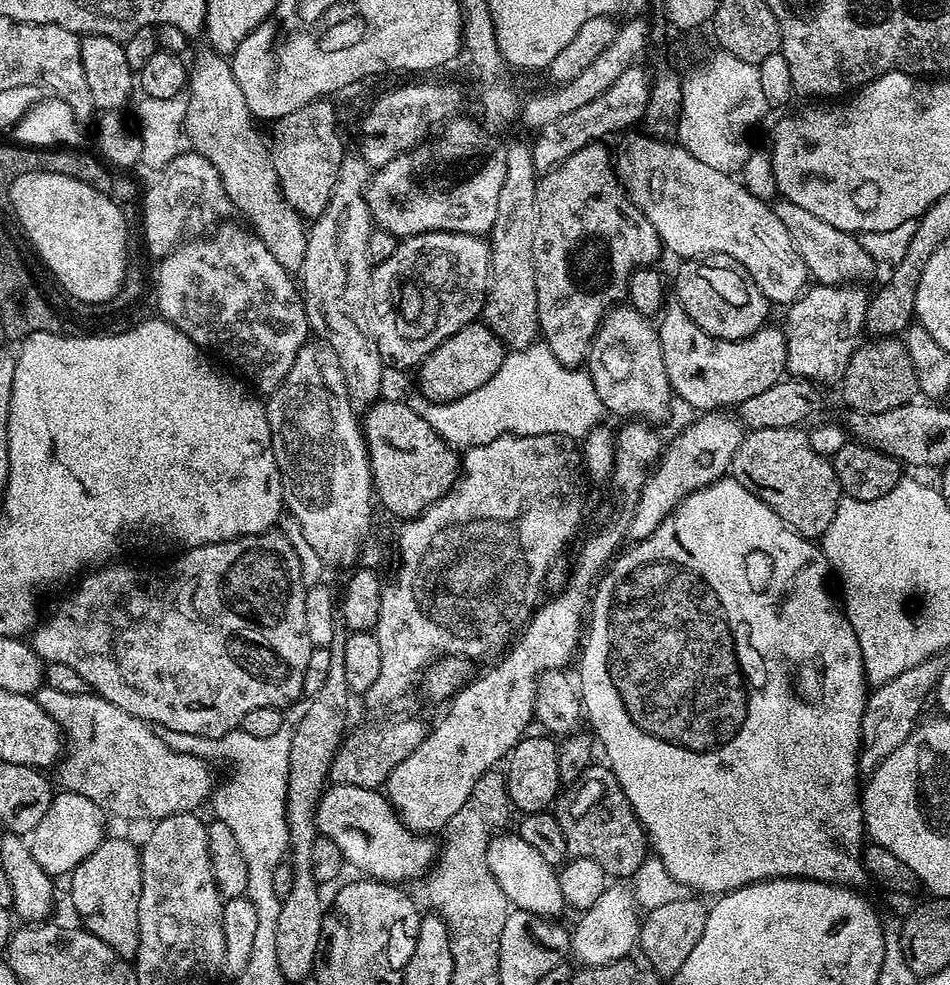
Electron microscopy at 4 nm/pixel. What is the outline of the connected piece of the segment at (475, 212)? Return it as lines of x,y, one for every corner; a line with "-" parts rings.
455,120
447,125
444,144
432,139
421,142
371,173
364,196
376,228
385,228
397,238
423,232
461,232
478,237
491,233
494,214
498,214
498,190
502,190
506,162
503,155
488,156
473,176
456,184
460,156
470,155
472,148
479,146
482,128
477,121
475,124
472,120

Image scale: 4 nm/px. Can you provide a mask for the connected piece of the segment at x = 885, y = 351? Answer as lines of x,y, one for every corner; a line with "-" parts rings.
872,338
861,343
846,366
842,381
844,400
857,412
885,412
917,399
920,387
910,362
910,354
900,338

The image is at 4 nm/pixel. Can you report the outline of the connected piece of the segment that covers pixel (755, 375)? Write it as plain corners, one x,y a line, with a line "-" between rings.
672,302
663,309
658,320
660,345
662,346
662,362
666,362
666,374
670,378
670,386
677,397
681,396
686,403
696,410
728,410
746,402
746,398
754,398
754,394
762,394
762,390
770,390
785,375
786,338
783,327
765,326
759,328
753,336
745,340
719,340
717,336
706,334
689,316
679,302

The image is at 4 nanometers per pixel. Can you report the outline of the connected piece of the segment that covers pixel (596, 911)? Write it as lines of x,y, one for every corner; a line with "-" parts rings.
627,887
605,888
602,898
598,898
594,906
583,909
579,916
576,929
573,927
570,932
570,952
573,957
576,955
581,960
581,965
602,966
633,955
640,939
642,912
637,908
636,899

